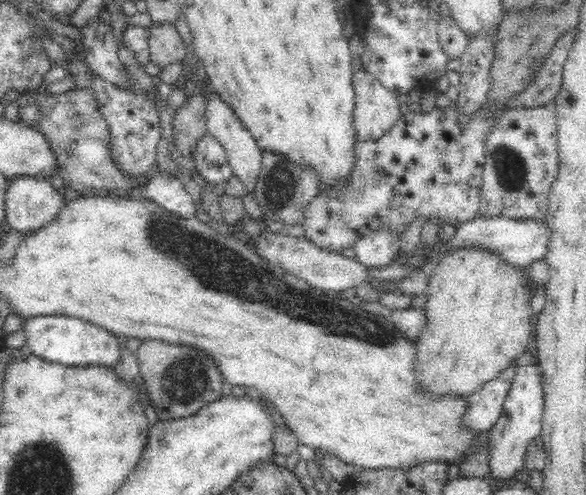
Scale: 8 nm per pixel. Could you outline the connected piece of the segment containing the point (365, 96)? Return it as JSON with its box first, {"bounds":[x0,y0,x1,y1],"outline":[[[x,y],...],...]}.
{"bounds":[353,68,402,141],"outline":[[[363,68],[353,73],[353,86],[355,91],[353,122],[358,137],[360,141],[376,141],[401,118],[399,106],[402,98],[395,96],[379,79]]]}

